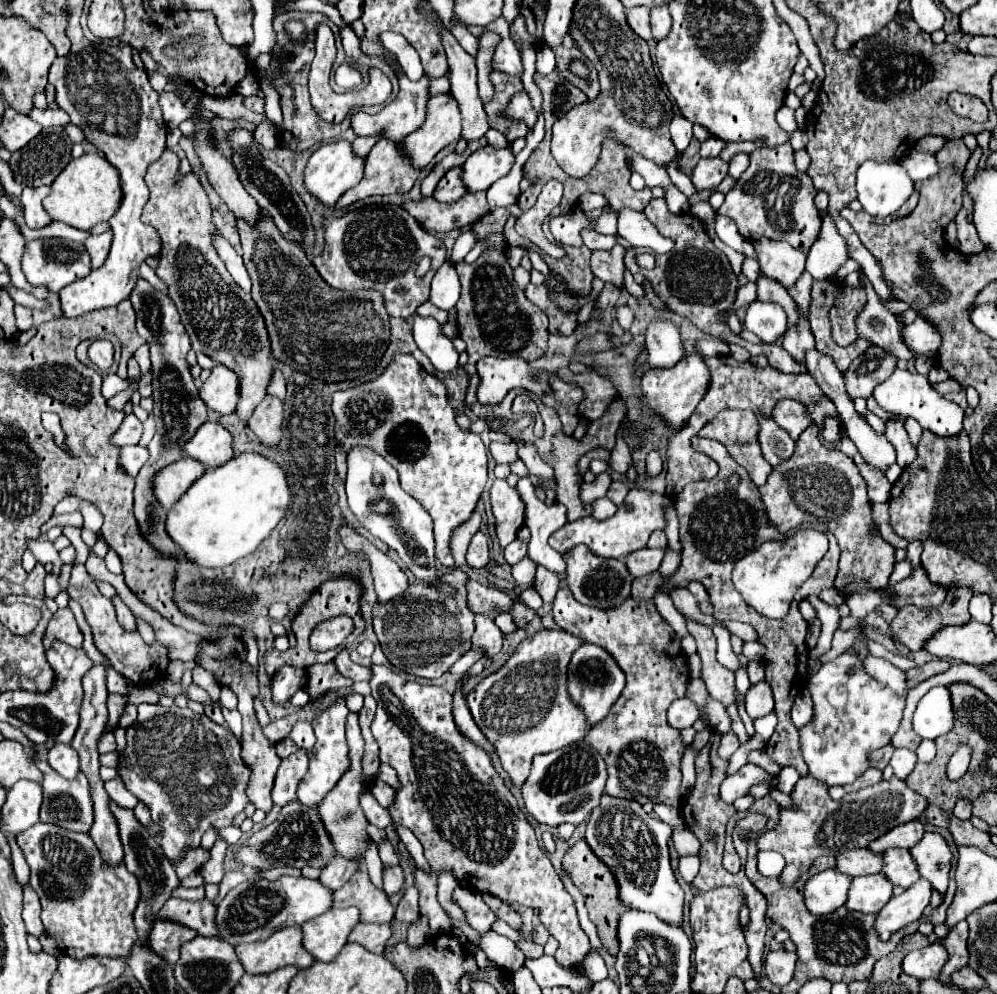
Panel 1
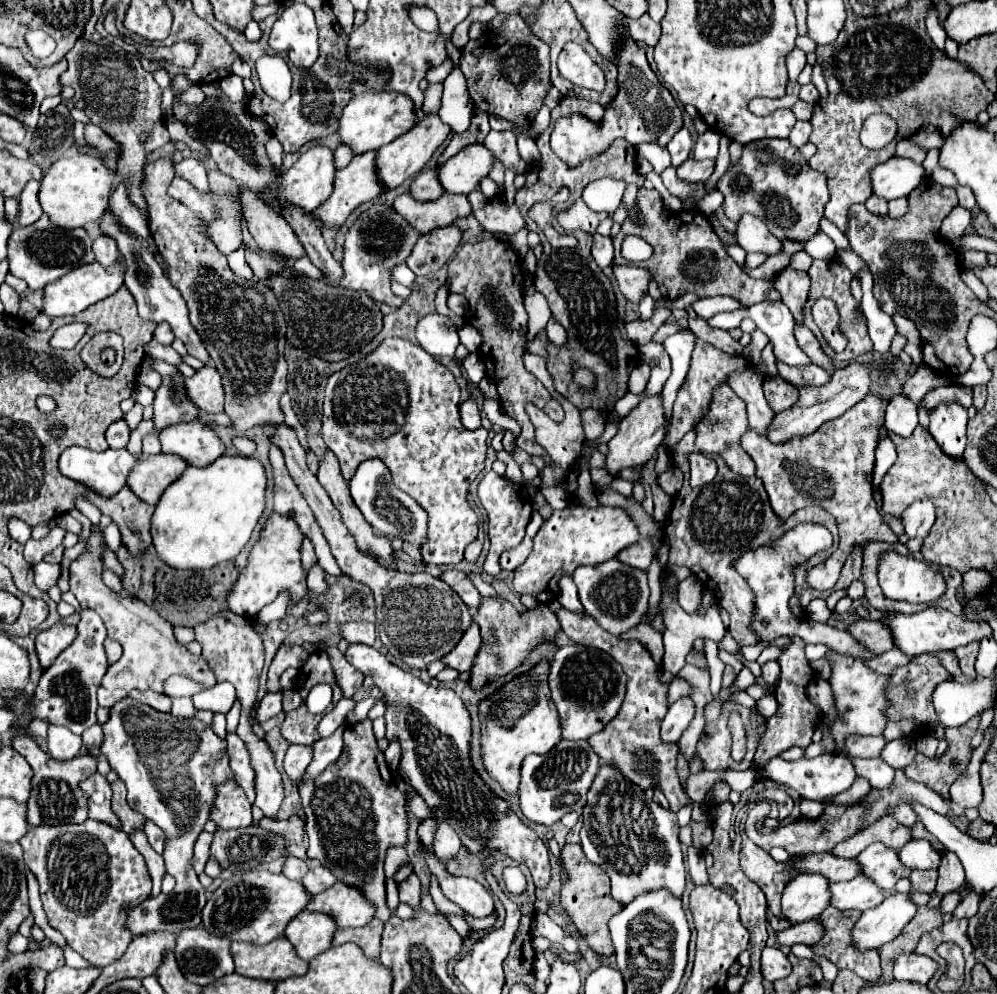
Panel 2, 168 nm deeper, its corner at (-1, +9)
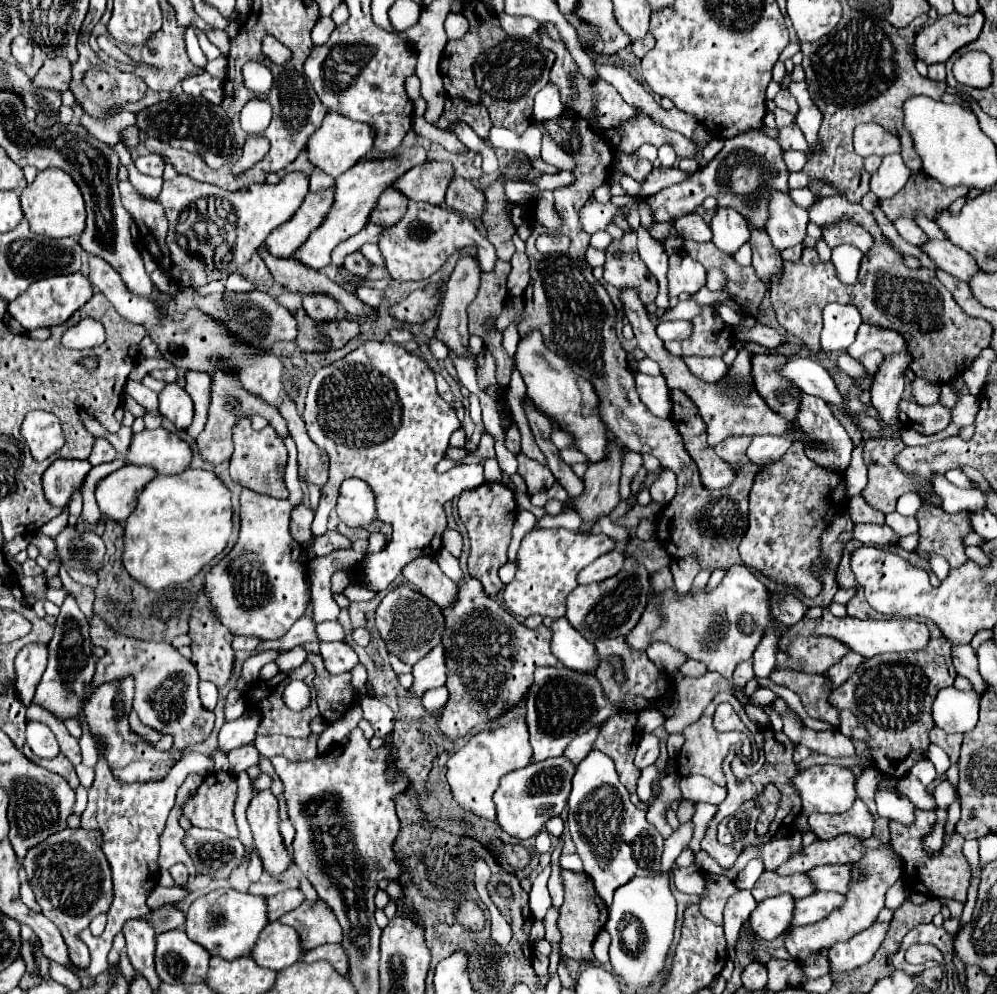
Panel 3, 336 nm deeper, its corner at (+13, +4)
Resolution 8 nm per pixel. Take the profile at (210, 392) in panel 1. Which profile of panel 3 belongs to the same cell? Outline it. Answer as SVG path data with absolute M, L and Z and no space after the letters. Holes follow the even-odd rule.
M177 383L165 385L165 389L159 393L159 411L167 419L171 419L179 429L187 429L193 421L193 401L185 387Z

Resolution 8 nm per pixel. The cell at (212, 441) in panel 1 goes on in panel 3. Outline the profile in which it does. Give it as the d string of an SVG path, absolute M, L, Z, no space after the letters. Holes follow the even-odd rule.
M163 427L135 433L127 461L133 465L149 465L159 475L177 475L189 469L193 451L189 443Z

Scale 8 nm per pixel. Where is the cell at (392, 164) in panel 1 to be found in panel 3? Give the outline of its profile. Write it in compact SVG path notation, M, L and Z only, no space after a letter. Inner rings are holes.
M335 185L317 193L309 193L297 213L285 225L279 225L267 239L265 245L269 253L277 257L291 257L305 239L325 221L325 215L333 207Z

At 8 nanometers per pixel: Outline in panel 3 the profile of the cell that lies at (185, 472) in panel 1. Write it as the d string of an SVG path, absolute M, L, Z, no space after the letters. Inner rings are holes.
M123 465L97 485L97 505L113 521L125 521L135 505L139 493L157 473L147 465Z

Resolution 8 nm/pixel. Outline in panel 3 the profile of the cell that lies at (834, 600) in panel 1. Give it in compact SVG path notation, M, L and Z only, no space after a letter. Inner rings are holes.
M823 609L821 623L817 625L817 635L837 637L841 643L849 645L851 651L863 657L875 657L883 653L907 653L907 651L921 651L929 643L929 629L925 623L913 619L887 619L887 621L873 621L873 619L857 619L857 617L835 617L829 609Z

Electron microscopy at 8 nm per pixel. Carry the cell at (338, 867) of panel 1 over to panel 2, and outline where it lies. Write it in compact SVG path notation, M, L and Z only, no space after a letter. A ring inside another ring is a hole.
M323 866L311 868L301 880L301 884L303 884L303 888L307 890L309 896L315 896L317 892L323 892L323 890L331 888L331 884L335 884L335 882L337 882L337 878L331 876L331 872Z

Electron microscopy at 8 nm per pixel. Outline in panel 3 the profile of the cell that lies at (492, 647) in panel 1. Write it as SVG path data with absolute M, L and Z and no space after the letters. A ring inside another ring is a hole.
M437 645L435 649L431 649L429 655L425 655L421 661L415 663L413 677L415 677L415 683L413 683L411 691L419 697L431 687L445 685L447 667L445 667L445 649L443 649L443 645Z

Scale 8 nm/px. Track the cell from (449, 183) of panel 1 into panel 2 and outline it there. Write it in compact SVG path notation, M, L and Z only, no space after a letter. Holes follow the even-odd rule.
M435 168L419 172L409 188L409 194L415 196L415 200L419 200L419 202L431 202L431 200L437 200L439 196L443 196L445 192L437 180Z

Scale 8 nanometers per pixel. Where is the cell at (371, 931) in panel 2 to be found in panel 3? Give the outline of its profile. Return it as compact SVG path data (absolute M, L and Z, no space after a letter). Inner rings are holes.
M339 943L319 945L315 949L309 949L309 953L303 955L303 961L307 961L307 963L321 961L321 959L327 959L333 967L339 969L339 973L345 973L345 975L349 973L349 955Z

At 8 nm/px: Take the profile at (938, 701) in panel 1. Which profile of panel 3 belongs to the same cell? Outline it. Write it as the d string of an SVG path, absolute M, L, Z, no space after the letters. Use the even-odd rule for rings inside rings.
M953 685L937 693L933 701L933 721L945 733L967 733L977 725L979 715L977 691L959 691Z

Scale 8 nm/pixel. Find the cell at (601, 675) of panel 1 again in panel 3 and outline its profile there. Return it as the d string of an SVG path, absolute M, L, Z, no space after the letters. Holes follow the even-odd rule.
M565 665L537 667L535 681L527 693L527 725L533 747L533 761L563 755L567 745L581 733L601 725L617 713L617 703L609 701L595 673L579 673Z

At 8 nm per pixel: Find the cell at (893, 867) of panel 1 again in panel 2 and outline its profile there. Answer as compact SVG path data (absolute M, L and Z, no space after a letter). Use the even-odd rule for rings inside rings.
M881 842L865 848L855 860L859 860L859 866L863 868L861 874L875 882L885 894L893 894L895 882L903 878L903 864L897 852L885 848Z

